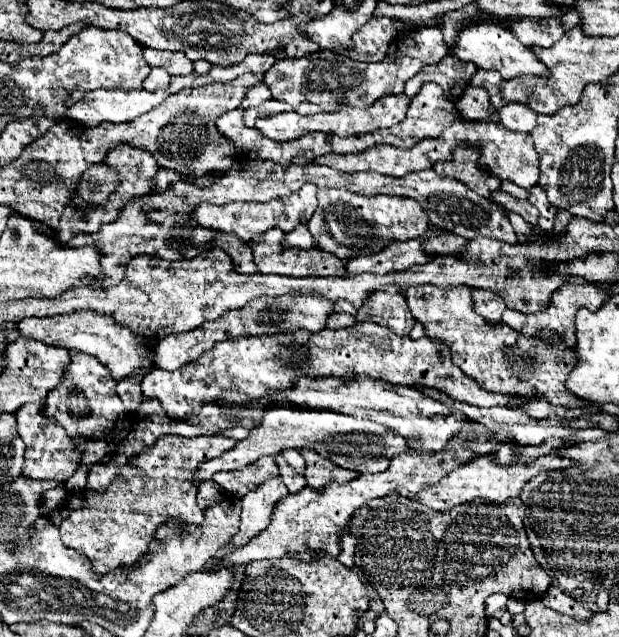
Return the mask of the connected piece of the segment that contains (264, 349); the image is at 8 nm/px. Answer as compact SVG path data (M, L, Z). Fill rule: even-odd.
M361 322L341 330L323 328L317 334L313 332L285 332L271 336L239 336L239 340L223 340L211 348L211 352L203 352L199 360L185 364L179 370L159 370L155 367L143 378L141 390L147 400L159 400L161 408L167 416L175 420L183 420L191 412L199 412L207 404L221 406L221 394L231 390L245 396L263 398L271 392L283 392L289 388L299 376L369 376L373 380L383 380L389 384L401 386L429 386L445 392L447 396L479 404L479 406L495 406L495 404L525 404L525 410L533 418L577 418L583 414L601 412L601 408L581 410L581 408L563 408L551 406L545 398L519 398L519 396L503 396L489 394L475 384L469 376L463 376L455 364L451 364L451 354L447 352L447 344L439 344L437 340L411 340L409 336L397 336L389 328L383 328L373 322Z

